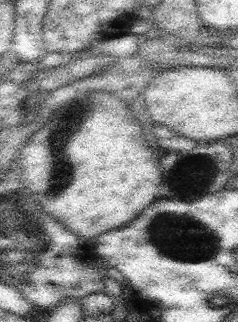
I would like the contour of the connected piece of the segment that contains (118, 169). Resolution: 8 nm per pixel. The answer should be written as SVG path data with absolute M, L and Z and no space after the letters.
M91 92L57 108L43 128L22 147L20 169L24 187L43 206L43 212L58 219L75 235L93 240L102 233L130 224L161 197L160 159L164 152L151 151L147 147L139 120L139 114L132 109L132 105L123 102L113 92Z

